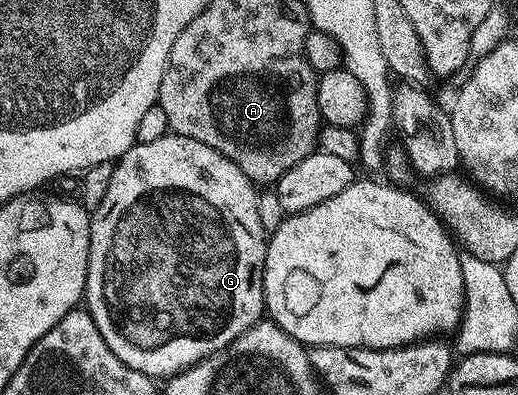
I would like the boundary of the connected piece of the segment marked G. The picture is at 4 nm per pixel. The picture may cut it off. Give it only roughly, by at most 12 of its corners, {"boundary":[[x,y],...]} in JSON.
{"boundary":[[174,134],[114,161],[85,308],[170,378],[264,315],[260,193]]}

